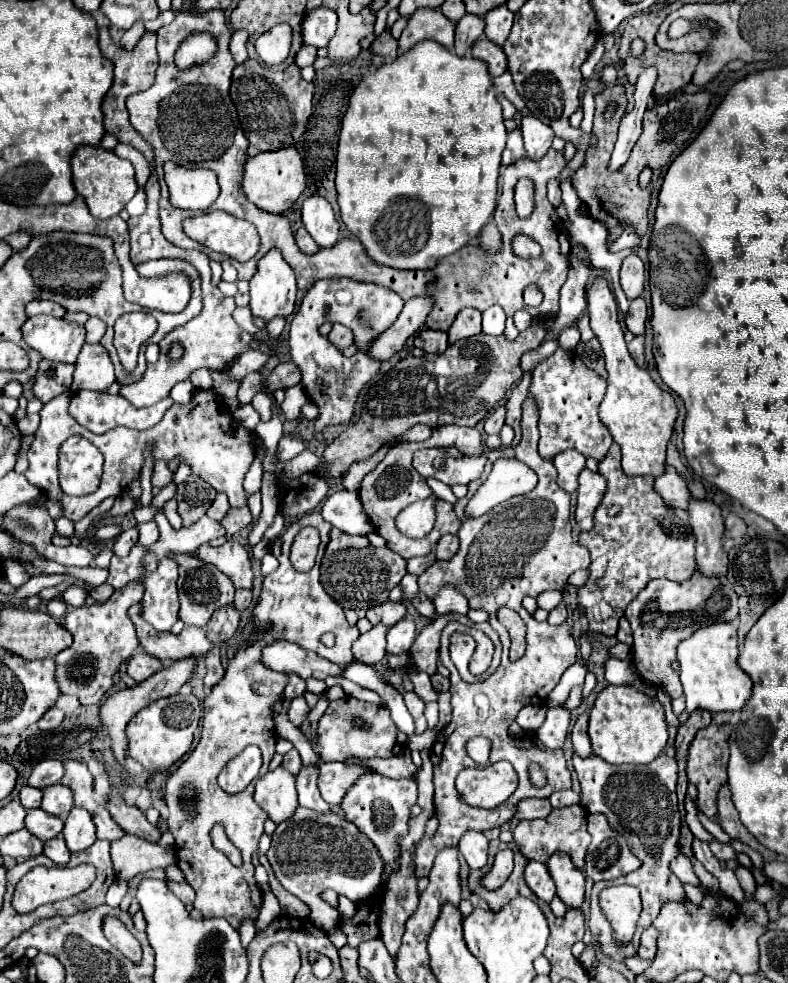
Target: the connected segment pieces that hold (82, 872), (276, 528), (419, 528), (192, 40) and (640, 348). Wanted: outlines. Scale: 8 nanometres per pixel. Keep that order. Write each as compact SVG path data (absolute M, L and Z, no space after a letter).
M80 864L74 867L68 866L36 866L22 876L22 880L16 884L14 896L12 896L12 906L17 912L32 912L42 904L56 902L70 898L82 890L86 890L96 878L96 869L92 864Z
M278 510L278 514L276 514L276 518L274 518L274 522L270 524L270 528L264 532L264 540L268 540L268 542L274 542L280 534L282 534L282 530L284 530L284 516L282 516L282 512Z
M428 498L424 502L416 502L404 508L398 518L398 528L410 538L422 538L432 530L434 520L434 498Z
M192 32L184 42L178 46L174 60L180 70L188 70L196 64L204 64L210 60L218 50L218 40L208 32Z
M634 336L634 340L628 344L632 358L638 366L644 366L644 336Z

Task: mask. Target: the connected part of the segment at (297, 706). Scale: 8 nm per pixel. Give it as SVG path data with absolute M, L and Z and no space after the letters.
M302 696L294 698L289 706L287 716L289 720L296 726L299 727L307 718L310 708L306 703L306 700Z

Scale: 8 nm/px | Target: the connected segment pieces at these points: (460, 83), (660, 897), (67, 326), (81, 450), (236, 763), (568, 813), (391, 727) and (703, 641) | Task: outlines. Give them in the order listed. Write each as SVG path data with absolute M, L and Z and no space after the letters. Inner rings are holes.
M424 40L420 46L414 46L408 54L400 54L396 62L380 66L374 74L368 74L362 78L362 82L354 88L348 104L348 112L342 120L342 132L338 142L338 156L336 156L336 192L338 192L338 206L342 222L348 226L348 230L362 242L366 248L366 254L390 268L398 270L422 270L422 268L434 268L436 262L444 256L454 254L462 246L468 244L470 238L478 236L482 226L486 226L488 218L494 214L496 198L498 198L498 170L500 170L500 156L506 142L506 128L502 122L502 108L496 100L496 90L492 88L488 68L484 62L474 58L460 58L454 52L446 50L438 42Z
M574 754L574 770L578 774L582 794L580 804L588 812L600 812L606 814L610 826L618 832L622 832L628 838L630 850L642 860L640 870L634 870L626 876L616 878L616 884L632 884L640 888L642 892L642 904L644 912L638 918L636 934L632 938L632 944L618 946L616 938L610 932L610 922L600 910L598 894L604 886L612 886L614 882L596 882L592 888L592 910L590 910L590 930L592 936L598 936L598 942L602 944L602 950L606 956L622 962L626 956L636 956L636 948L640 942L640 934L652 924L652 918L660 912L660 906L664 902L680 902L686 898L682 890L682 882L670 872L668 864L680 854L678 838L680 838L680 818L678 818L678 798L676 798L676 782L678 782L678 766L676 758L670 758L666 754L660 754L652 764L646 766L612 766L598 758L596 754L588 758L580 758Z
M32 316L24 322L22 336L42 358L75 364L84 344L84 326L52 316Z
M72 436L60 448L60 490L66 494L66 478L74 478L72 496L94 492L100 486L102 454L86 438Z
M246 746L238 756L234 756L218 774L218 784L224 792L242 792L256 776L262 766L262 754L258 746Z
M576 804L568 808L554 808L546 818L542 820L522 820L514 830L514 842L518 846L518 852L524 854L528 860L546 862L554 852L566 852L572 862L584 870L584 856L590 844L590 834L586 830L586 816L588 812Z
M352 696L330 702L328 710L318 720L316 734L318 734L318 746L320 746L322 762L334 762L334 760L344 762L348 756L358 756L358 758L364 758L364 760L366 758L390 758L394 754L398 754L408 740L404 732L400 736L400 730L392 722L390 712L386 708L364 702L364 700L356 700ZM352 714L360 714L368 722L368 726L372 726L372 730L356 730L350 724Z
M718 622L696 630L690 638L682 640L676 648L680 662L680 680L686 696L686 712L698 708L710 712L736 712L742 710L752 692L752 680L736 664L738 638L734 622Z

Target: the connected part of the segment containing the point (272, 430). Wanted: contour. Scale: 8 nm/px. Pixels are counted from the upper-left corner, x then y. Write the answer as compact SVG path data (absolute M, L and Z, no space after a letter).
M274 400L272 418L270 418L268 422L260 422L260 424L256 426L256 430L254 430L254 432L262 438L262 442L266 444L266 448L268 448L268 456L266 456L266 460L264 460L264 470L274 470L272 456L274 456L274 450L278 448L278 440L282 438L282 432L284 432L284 428L282 428L282 418L280 418L278 410L280 410L280 406L278 406L276 400Z

